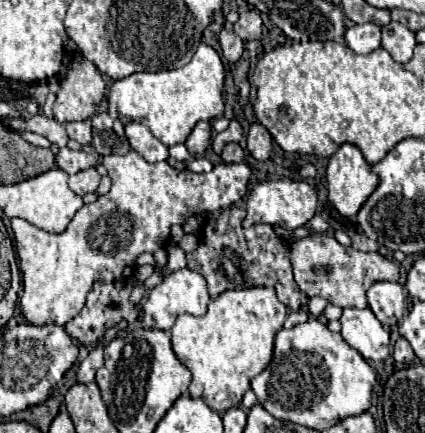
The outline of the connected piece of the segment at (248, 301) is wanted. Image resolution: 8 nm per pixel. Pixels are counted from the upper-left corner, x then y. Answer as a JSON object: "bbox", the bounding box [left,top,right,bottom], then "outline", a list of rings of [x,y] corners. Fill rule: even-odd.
{"bbox":[170,286,288,412],"outline":[[[254,286],[254,288],[222,292],[216,300],[212,300],[208,304],[208,312],[200,318],[194,318],[190,314],[180,314],[176,318],[176,324],[172,326],[170,334],[172,334],[174,354],[192,372],[190,396],[206,400],[206,404],[216,412],[226,412],[226,410],[238,406],[244,392],[250,390],[250,380],[256,374],[260,374],[272,360],[274,336],[282,328],[286,316],[288,316],[288,308],[276,298],[276,292],[272,286]]]}

